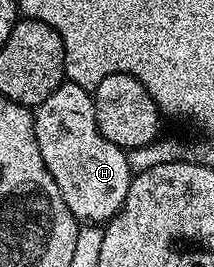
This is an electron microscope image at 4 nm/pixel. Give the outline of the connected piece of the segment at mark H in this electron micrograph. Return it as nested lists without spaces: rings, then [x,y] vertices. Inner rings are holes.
[[[71,81],[62,82],[43,104],[35,107],[33,127],[39,144],[39,152],[43,156],[43,164],[47,164],[47,172],[59,184],[59,192],[63,192],[63,204],[81,224],[105,224],[115,217],[127,200],[129,186],[133,183],[134,171],[129,169],[129,156],[120,150],[103,132],[99,132],[99,124],[95,124],[95,104],[90,91]]]

